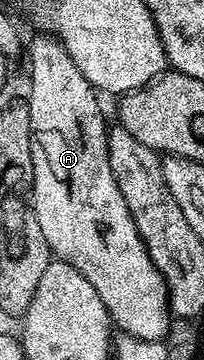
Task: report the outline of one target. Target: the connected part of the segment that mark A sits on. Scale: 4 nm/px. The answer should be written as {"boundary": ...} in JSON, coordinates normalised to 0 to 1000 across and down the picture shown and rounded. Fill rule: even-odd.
{"boundary":[[[245,92],[176,100],[142,119],[152,267],[123,275],[142,303],[162,414],[162,514],[142,533],[142,550],[172,561],[162,606],[181,625],[201,625],[201,647],[255,711],[358,736],[358,747],[377,747],[377,758],[397,758],[397,769],[417,769],[456,803],[475,803],[475,825],[515,836],[515,858],[544,872],[549,900],[598,928],[755,953],[814,944],[819,919],[848,894],[819,828],[819,783],[750,736],[672,647],[672,625],[652,625],[613,547],[593,547],[593,525],[554,492],[525,422],[534,342],[505,333],[505,308],[485,300],[490,267],[397,192],[377,192],[309,119]]]}

